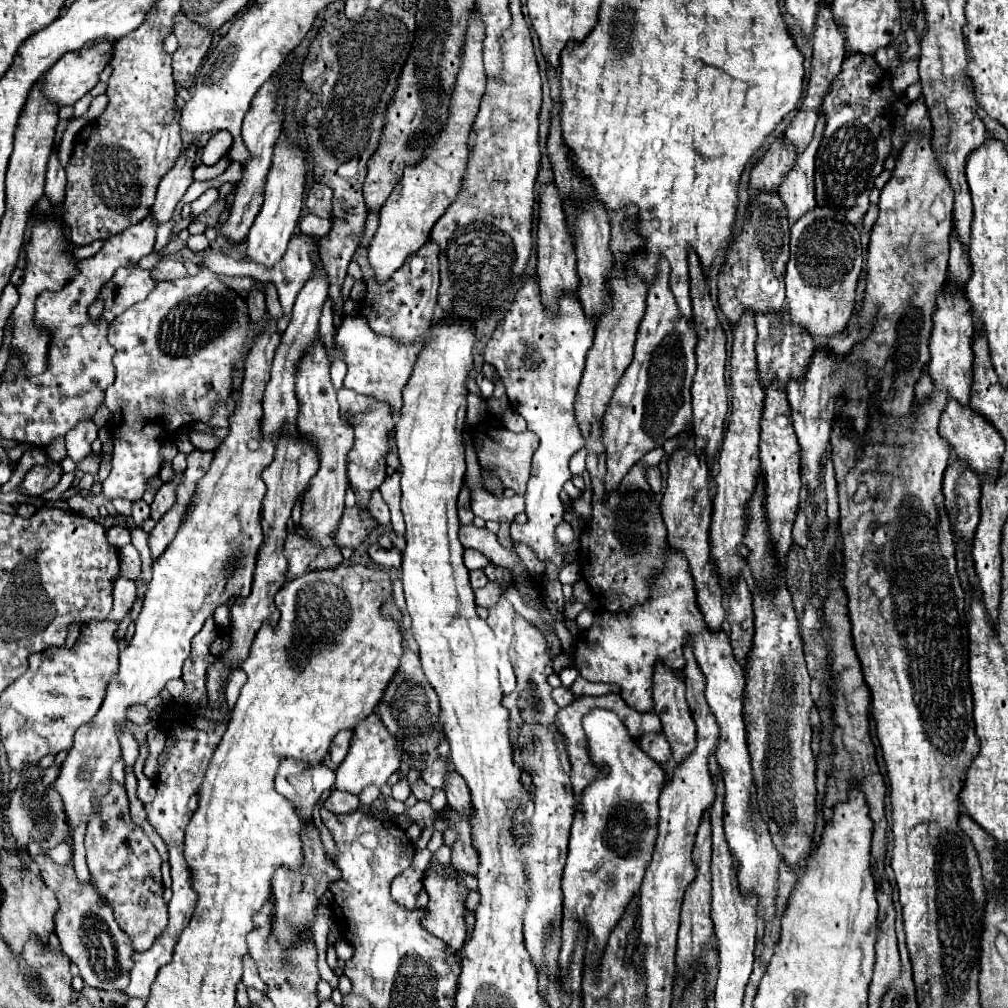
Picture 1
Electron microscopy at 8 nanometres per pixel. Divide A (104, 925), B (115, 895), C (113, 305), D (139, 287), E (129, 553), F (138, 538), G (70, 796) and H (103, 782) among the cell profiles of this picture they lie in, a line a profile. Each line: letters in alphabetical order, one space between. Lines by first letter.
A
B
C D
E
F
G H

